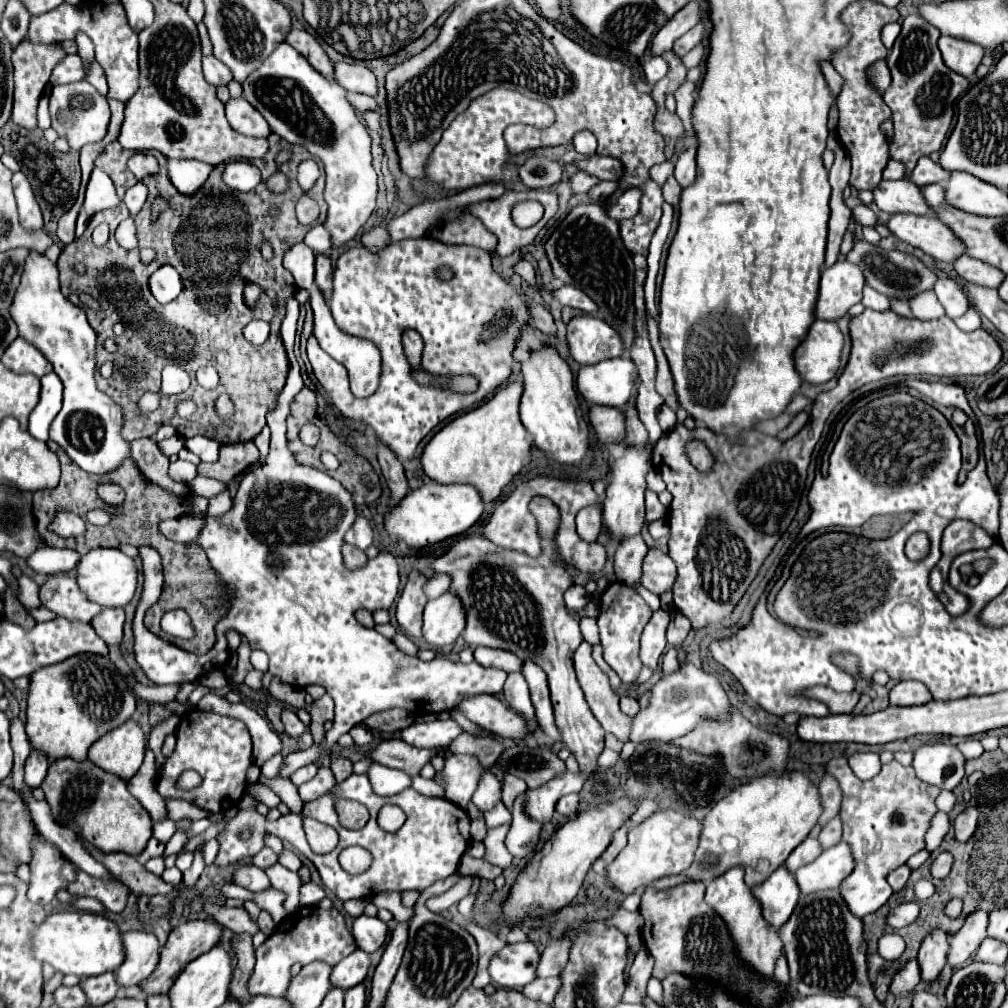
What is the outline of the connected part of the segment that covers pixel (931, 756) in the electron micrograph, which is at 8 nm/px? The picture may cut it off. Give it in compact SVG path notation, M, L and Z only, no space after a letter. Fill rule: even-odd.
M928 744L914 752L912 768L926 784L954 790L964 778L964 756L954 744Z

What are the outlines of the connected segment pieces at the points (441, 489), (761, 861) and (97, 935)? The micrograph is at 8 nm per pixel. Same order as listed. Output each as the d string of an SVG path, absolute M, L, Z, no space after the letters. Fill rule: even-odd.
M428 482L420 488L408 492L400 504L392 506L384 516L384 528L396 540L402 540L410 548L424 548L430 544L438 544L446 538L466 532L482 514L484 502L476 488L468 484L436 484Z
M784 772L778 778L762 776L750 780L722 798L702 820L694 862L688 872L676 876L676 880L678 884L710 882L728 872L728 868L742 866L746 870L746 884L752 888L784 864L788 854L816 826L820 812L818 788L802 772Z
M56 912L44 920L44 924L34 932L34 956L40 958L42 962L48 962L54 966L54 970L62 974L76 974L80 978L88 976L98 976L106 972L114 972L122 962L124 962L124 944L122 944L122 934L110 918L102 914L92 914L92 912Z

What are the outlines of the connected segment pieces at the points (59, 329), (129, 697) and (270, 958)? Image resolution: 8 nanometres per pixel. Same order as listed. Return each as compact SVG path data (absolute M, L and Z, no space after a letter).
M30 250L28 260L24 262L20 286L8 310L12 320L16 320L18 336L40 348L64 384L64 406L52 422L50 438L58 442L86 472L106 474L116 470L122 460L130 456L130 446L120 436L122 410L110 396L96 388L96 334L90 328L84 310L74 306L60 292L58 268L46 258L46 254Z
M78 654L60 664L44 666L30 676L30 694L28 694L28 710L26 710L26 734L32 748L46 752L48 762L60 758L84 760L88 748L110 730L128 722L128 718L136 710L136 698L130 692L122 672L104 656L96 654Z
M300 906L296 912L288 914L278 926L276 932L272 932L272 936L266 938L266 942L262 946L256 948L256 966L252 970L252 976L248 978L248 992L250 996L284 996L288 982L290 982L290 966L300 962L300 964L310 964L310 962L326 962L330 966L336 966L342 958L346 958L348 954L352 954L356 950L356 942L350 934L350 930L346 928L346 916L336 910L322 910L318 906Z

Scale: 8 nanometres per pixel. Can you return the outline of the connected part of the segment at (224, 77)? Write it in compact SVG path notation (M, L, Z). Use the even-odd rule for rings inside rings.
M204 56L202 58L202 68L204 68L206 80L214 86L226 86L232 80L232 72L228 70L228 66L224 66L214 56Z

